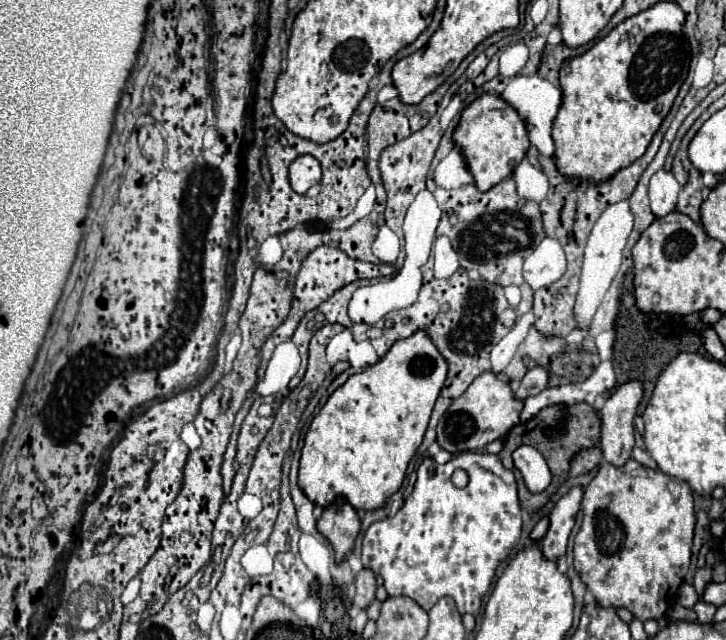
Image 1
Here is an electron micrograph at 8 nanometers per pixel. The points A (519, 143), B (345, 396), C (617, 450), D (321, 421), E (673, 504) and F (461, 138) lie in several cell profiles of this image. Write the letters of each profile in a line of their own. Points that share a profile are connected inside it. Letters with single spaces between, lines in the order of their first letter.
A F
B D
C
E

